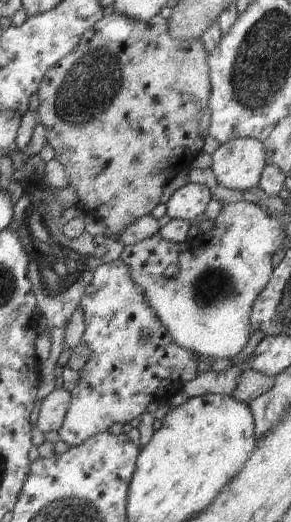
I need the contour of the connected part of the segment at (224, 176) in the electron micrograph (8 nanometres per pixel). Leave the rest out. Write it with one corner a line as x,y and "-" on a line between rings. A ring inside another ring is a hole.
257,139
230,140
215,150
211,160
217,182
238,191
257,187
267,166
264,144

